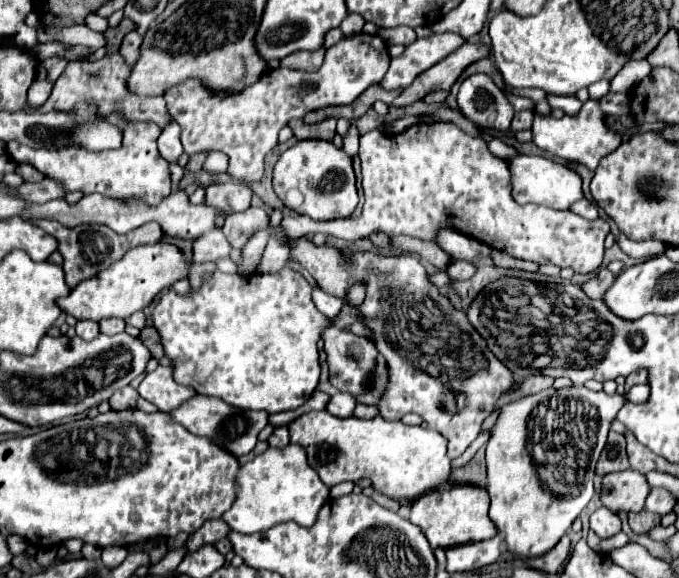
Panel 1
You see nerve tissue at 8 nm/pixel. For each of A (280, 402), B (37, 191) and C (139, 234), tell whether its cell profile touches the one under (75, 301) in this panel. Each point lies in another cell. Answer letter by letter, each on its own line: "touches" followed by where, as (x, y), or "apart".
A: touches (161, 292)
B: apart
C: touches (116, 261)

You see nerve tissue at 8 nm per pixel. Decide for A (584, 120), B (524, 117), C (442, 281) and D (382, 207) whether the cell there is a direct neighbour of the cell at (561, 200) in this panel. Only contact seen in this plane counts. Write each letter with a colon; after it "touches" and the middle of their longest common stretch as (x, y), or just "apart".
A: touches (554, 158)
B: apart
C: apart
D: touches (528, 203)

